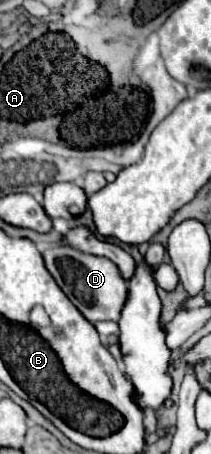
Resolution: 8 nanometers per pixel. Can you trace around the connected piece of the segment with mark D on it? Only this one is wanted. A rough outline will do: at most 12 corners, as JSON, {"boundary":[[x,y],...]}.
{"boundary":[[53,245],[45,267],[91,323],[117,321],[115,263]]}

